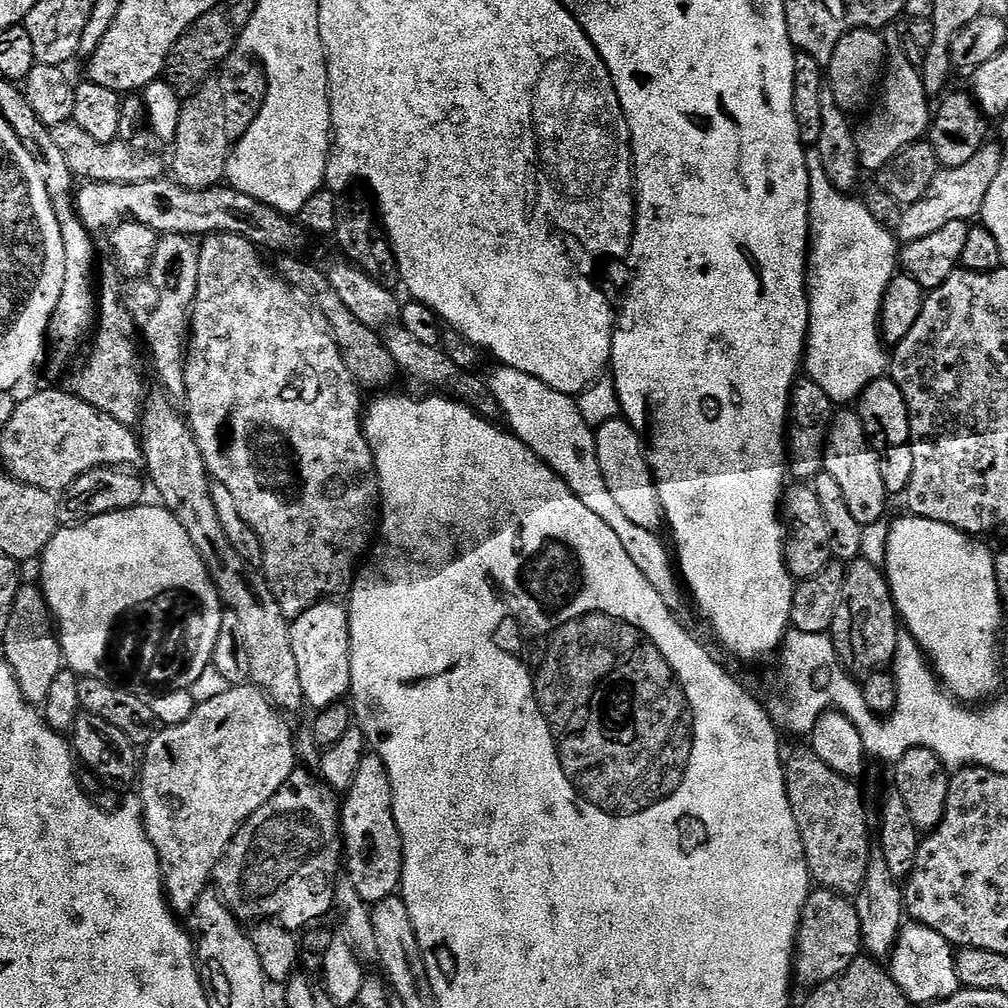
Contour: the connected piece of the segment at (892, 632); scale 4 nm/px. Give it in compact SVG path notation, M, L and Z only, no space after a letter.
M857 558L846 569L845 585L842 587L830 635L845 669L853 677L867 678L874 672L887 669L895 661L902 625L883 567L871 559Z

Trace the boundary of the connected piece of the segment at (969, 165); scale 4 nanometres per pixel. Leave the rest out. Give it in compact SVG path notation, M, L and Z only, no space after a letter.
M985 143L974 154L974 158L963 163L962 166L941 167L940 171L936 173L934 182L930 182L930 190L926 190L924 197L918 202L907 205L901 211L900 221L894 231L895 235L904 244L910 244L936 234L950 222L975 221L986 202L986 194L990 194L990 186L993 184L994 178L998 178L1000 162L1005 155L999 148L1001 145L996 144Z

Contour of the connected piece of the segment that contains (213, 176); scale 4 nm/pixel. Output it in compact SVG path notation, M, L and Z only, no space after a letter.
M263 71L220 75L209 76L180 106L178 134L174 141L176 153L172 156L172 164L170 160L170 172L183 188L217 187L224 180L232 147L244 137L253 116L260 111L262 93L266 88Z

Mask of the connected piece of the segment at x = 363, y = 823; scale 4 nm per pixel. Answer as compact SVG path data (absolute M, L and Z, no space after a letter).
M369 754L364 757L362 766L358 770L358 778L354 778L352 787L346 793L346 799L348 801L343 801L340 818L342 856L346 861L346 876L348 872L347 879L354 886L354 890L358 890L365 904L375 906L399 889L404 869L404 843L392 813L392 787L388 777L388 767L380 756Z

